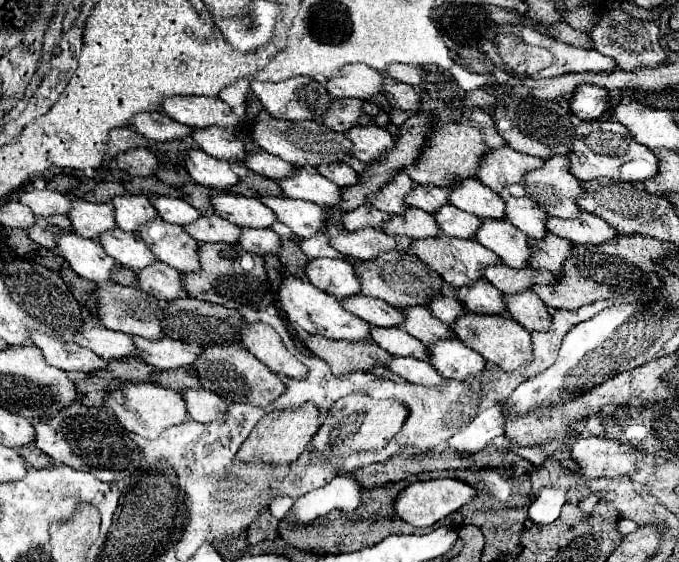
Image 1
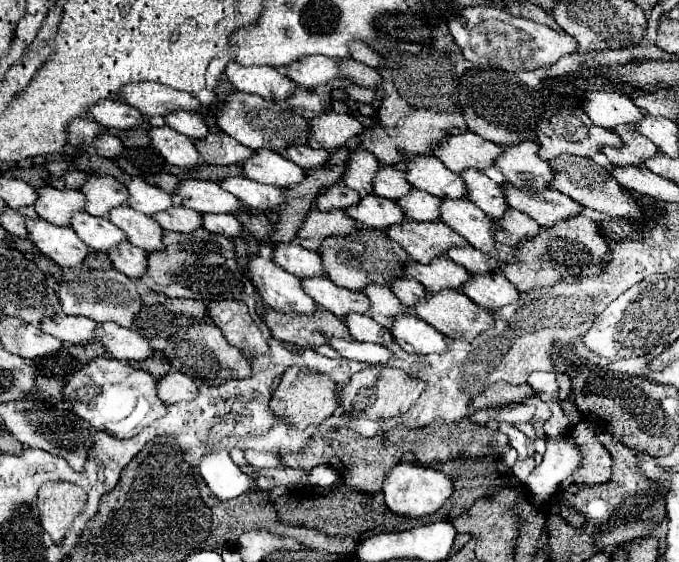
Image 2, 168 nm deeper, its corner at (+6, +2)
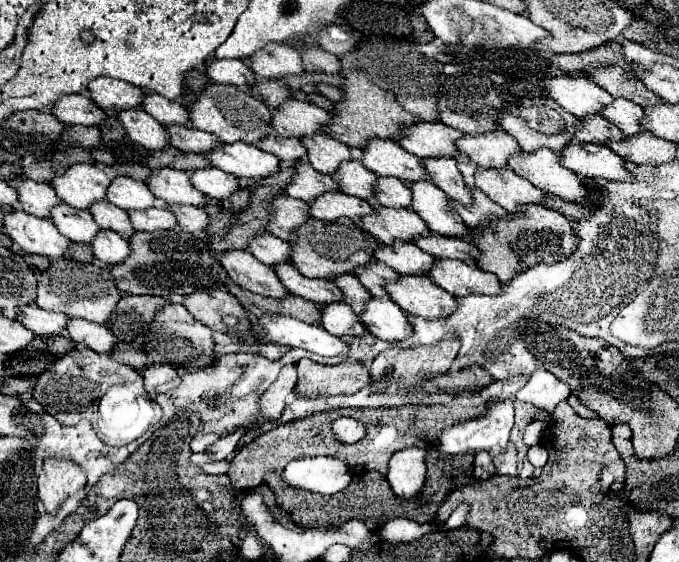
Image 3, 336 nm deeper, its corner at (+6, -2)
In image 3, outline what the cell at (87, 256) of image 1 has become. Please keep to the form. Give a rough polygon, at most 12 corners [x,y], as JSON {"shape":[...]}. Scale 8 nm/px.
{"shape":[[11,211],[5,233],[27,253],[53,261],[71,241],[51,219]]}

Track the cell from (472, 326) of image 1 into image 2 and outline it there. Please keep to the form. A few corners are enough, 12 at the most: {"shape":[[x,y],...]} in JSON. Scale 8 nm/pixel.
{"shape":[[457,289],[427,291],[413,311],[439,333],[467,339],[493,325]]}

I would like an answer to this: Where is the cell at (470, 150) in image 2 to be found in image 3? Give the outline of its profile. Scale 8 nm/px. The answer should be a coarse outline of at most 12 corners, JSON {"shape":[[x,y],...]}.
{"shape":[[443,123],[405,127],[401,147],[423,159],[457,157],[463,133]]}

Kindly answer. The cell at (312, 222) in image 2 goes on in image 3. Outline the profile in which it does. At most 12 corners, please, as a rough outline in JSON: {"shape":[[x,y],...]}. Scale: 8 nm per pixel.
{"shape":[[281,195],[267,233],[291,243],[309,203]]}

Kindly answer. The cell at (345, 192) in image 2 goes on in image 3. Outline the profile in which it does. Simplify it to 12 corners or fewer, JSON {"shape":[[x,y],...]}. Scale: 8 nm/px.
{"shape":[[305,161],[285,189],[305,203],[339,191],[333,177],[317,173]]}

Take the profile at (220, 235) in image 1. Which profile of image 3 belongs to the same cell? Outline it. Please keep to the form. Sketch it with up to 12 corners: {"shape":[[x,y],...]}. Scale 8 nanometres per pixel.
{"shape":[[165,207],[129,211],[137,231],[165,231],[177,227]]}

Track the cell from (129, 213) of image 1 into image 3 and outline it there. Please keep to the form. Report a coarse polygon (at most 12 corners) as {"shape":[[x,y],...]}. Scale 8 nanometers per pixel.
{"shape":[[77,163],[51,187],[63,203],[91,209],[111,179],[99,165]]}

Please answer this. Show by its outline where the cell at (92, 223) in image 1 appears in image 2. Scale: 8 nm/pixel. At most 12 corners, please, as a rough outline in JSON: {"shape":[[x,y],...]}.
{"shape":[[37,187],[35,213],[69,225],[83,211],[85,195],[75,189]]}

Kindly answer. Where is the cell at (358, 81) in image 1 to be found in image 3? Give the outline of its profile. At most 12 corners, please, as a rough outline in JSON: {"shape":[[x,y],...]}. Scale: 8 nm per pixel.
{"shape":[[273,45],[251,57],[249,67],[263,79],[303,75],[301,53]]}

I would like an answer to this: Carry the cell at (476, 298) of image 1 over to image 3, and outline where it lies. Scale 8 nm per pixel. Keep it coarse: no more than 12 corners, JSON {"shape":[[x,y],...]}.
{"shape":[[415,243],[381,245],[399,275],[429,275],[435,257]]}

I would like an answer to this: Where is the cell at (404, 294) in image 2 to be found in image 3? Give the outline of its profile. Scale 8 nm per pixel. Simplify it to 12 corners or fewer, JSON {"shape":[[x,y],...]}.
{"shape":[[373,261],[357,269],[357,279],[375,295],[389,297],[385,285],[401,275]]}

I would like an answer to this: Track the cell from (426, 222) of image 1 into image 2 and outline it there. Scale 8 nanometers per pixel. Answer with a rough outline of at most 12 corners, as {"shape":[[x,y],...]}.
{"shape":[[363,197],[345,211],[357,223],[387,229],[405,213],[391,199]]}

